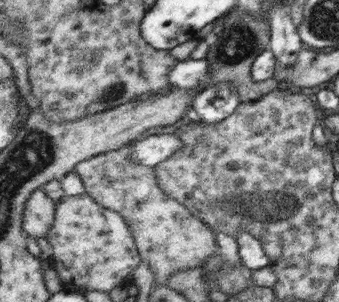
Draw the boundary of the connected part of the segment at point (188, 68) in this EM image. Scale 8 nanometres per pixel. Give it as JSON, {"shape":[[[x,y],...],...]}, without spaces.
{"shape":[[[187,58],[179,61],[170,71],[170,84],[183,90],[197,90],[208,87],[210,65],[205,59],[192,60]]]}

